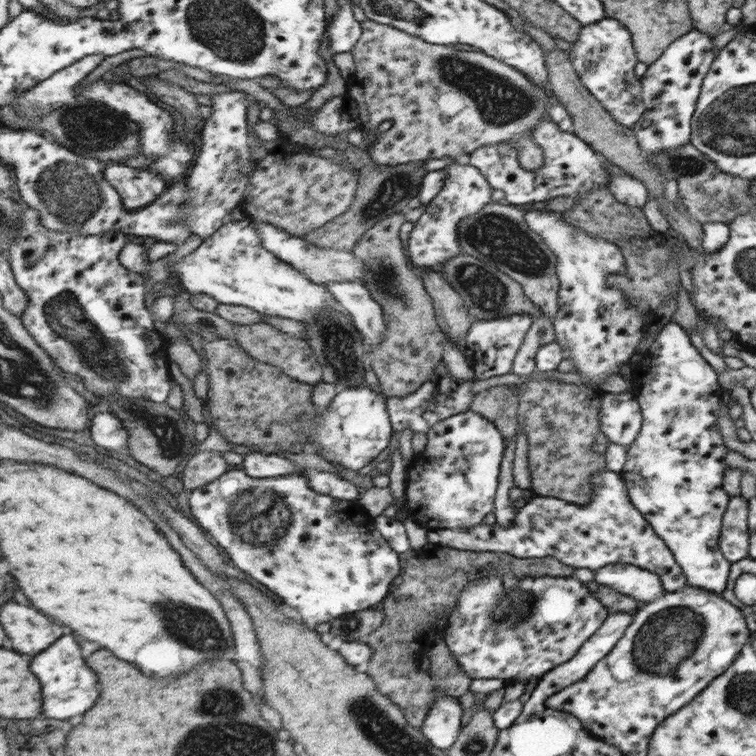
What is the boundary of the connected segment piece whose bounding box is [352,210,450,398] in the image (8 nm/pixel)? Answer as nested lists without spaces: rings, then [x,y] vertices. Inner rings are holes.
[[[406,210],[392,214],[371,226],[358,240],[352,253],[364,263],[364,282],[374,300],[382,307],[386,321],[386,338],[378,348],[370,349],[370,367],[378,376],[382,393],[403,398],[429,380],[433,369],[442,363],[442,350],[450,341],[438,326],[433,297],[416,278],[414,266],[408,264],[406,252],[398,238],[400,226],[406,222]]]

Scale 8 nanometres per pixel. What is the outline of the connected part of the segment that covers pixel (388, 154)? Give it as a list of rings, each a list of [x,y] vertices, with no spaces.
[[[368,19],[362,21],[362,27],[364,28],[364,32],[361,41],[358,42],[358,45],[352,52],[356,70],[347,81],[346,93],[356,101],[360,116],[360,129],[376,132],[376,128],[382,124],[382,121],[392,120],[392,126],[389,130],[385,131],[384,134],[379,133],[374,137],[374,141],[372,142],[372,145],[370,145],[370,148],[368,148],[366,155],[368,162],[394,166],[412,161],[426,162],[431,158],[450,157],[464,160],[464,158],[470,153],[473,153],[474,150],[480,149],[483,146],[510,142],[516,147],[516,149],[518,149],[519,163],[522,168],[524,168],[523,170],[534,173],[536,170],[542,168],[542,164],[544,164],[544,154],[540,146],[537,146],[536,142],[530,138],[530,131],[532,131],[532,127],[536,127],[540,121],[544,121],[544,119],[549,120],[548,116],[546,116],[546,111],[548,111],[550,98],[546,96],[546,92],[544,92],[540,86],[536,86],[534,82],[530,82],[530,78],[528,78],[526,74],[522,74],[520,70],[508,66],[508,64],[502,62],[501,59],[494,58],[493,55],[487,55],[482,51],[458,50],[455,45],[428,43],[418,36],[407,34],[406,31],[398,30],[392,26],[387,26],[386,24]]]

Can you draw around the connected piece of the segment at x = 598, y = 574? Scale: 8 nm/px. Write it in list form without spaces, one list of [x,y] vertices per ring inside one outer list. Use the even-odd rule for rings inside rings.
[[[618,563],[595,570],[595,581],[610,586],[638,601],[652,602],[664,595],[665,588],[657,574],[642,567]]]

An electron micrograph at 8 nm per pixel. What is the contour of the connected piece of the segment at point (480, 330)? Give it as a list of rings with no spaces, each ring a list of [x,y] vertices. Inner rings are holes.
[[[515,314],[494,320],[473,319],[468,336],[466,336],[465,357],[471,363],[475,381],[486,380],[493,376],[502,376],[513,370],[514,356],[522,346],[524,336],[528,334],[534,318],[528,314]]]

